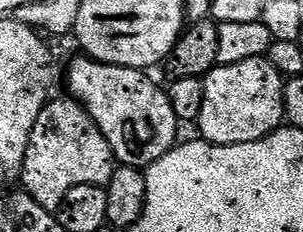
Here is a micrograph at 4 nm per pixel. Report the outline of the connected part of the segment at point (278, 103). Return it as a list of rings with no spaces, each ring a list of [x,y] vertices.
[[[263,57],[246,58],[246,62],[222,64],[203,77],[204,93],[202,94],[202,110],[198,127],[199,135],[210,144],[245,144],[258,142],[285,123],[284,85],[285,77],[280,75],[271,62]]]

